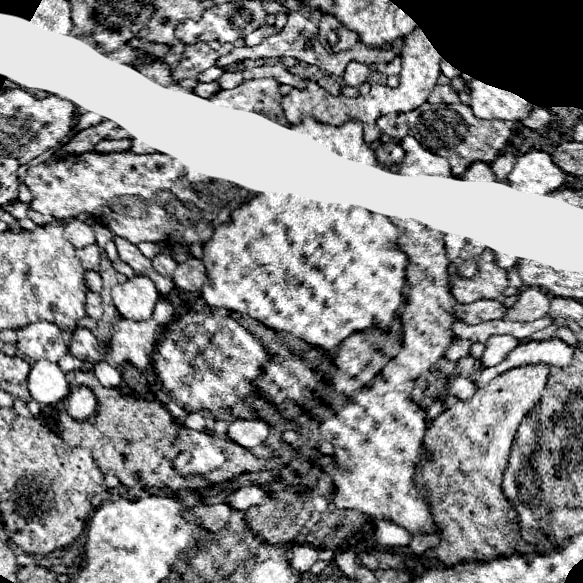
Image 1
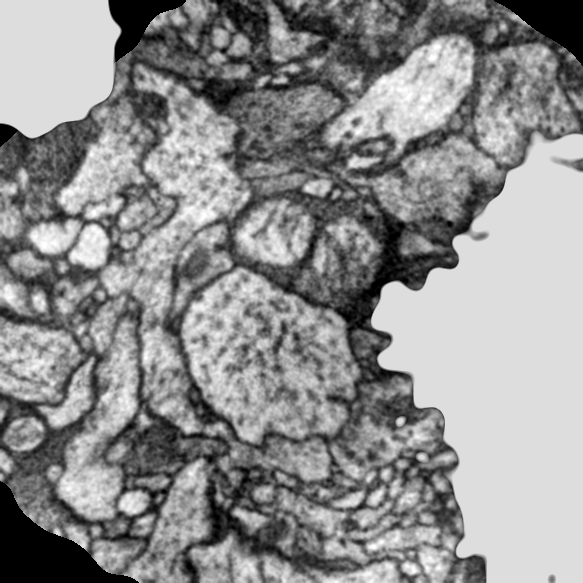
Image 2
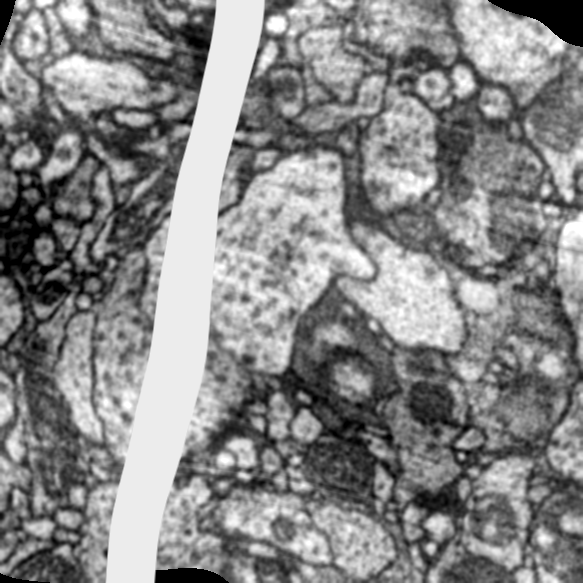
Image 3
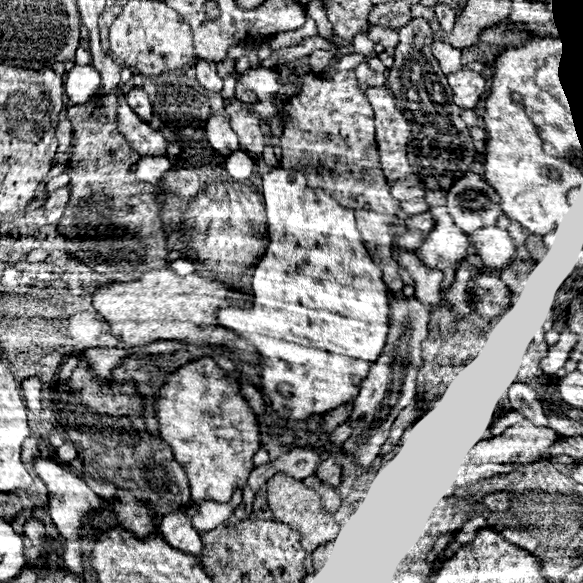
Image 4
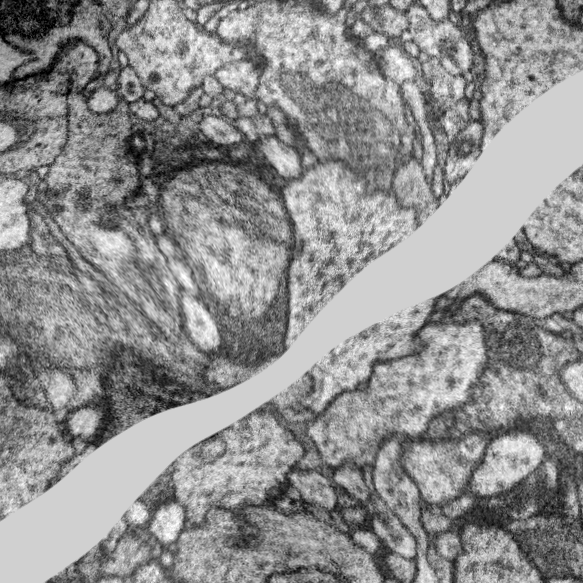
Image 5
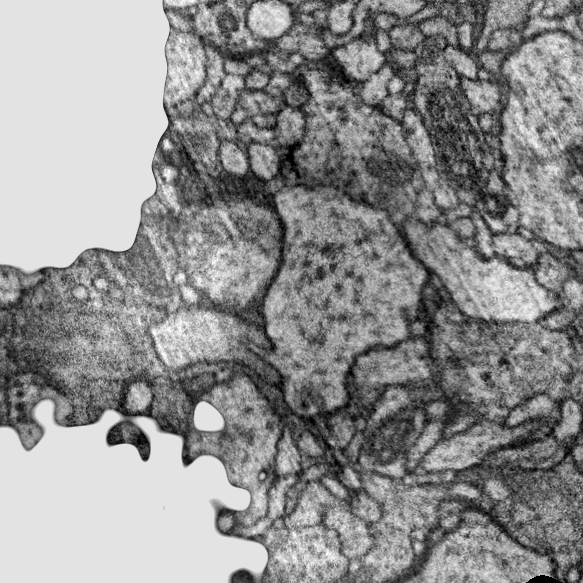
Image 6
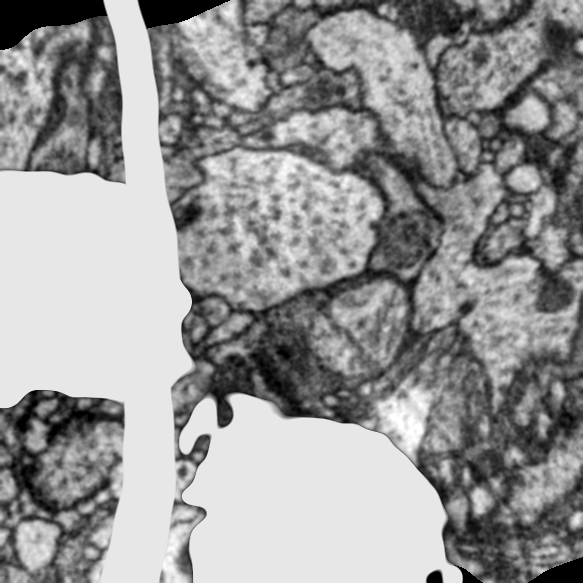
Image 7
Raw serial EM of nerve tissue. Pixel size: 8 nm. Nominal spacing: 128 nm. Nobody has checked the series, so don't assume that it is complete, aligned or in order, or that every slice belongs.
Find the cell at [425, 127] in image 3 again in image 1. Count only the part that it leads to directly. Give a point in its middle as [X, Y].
[381, 438]

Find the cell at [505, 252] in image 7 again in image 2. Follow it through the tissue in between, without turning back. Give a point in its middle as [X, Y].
[133, 213]

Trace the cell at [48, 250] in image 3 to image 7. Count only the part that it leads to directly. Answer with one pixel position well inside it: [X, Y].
[167, 130]

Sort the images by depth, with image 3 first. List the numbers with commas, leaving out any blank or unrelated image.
3, 4, 6, 5, 1, 2, 7

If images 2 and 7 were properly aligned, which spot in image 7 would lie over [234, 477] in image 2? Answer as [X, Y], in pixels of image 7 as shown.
[213, 122]

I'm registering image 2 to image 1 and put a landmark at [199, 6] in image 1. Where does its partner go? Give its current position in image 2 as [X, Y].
[413, 554]

